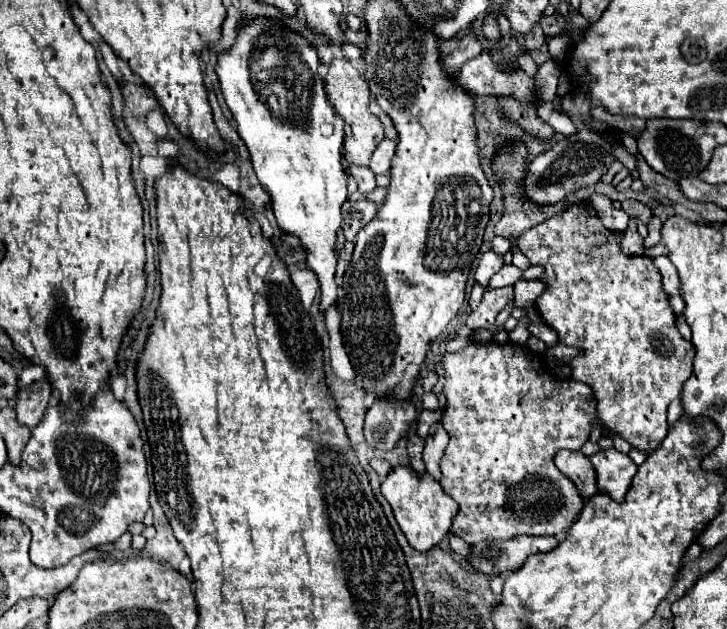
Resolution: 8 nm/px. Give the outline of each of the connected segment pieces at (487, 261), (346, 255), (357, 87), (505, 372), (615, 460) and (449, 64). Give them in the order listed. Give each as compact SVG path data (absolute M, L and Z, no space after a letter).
M488 250L488 252L482 256L482 260L480 260L478 268L476 268L476 282L482 284L482 286L488 286L488 280L490 280L502 266L504 266L504 258L502 258L500 254L496 254L494 250Z
M344 242L344 246L338 250L338 268L336 268L336 284L342 284L342 276L344 270L348 268L348 262L352 258L352 250L354 250L354 242Z
M334 58L328 66L328 74L324 76L324 90L328 100L332 100L332 106L344 120L344 155L353 164L369 166L370 155L376 150L378 142L384 140L384 128L380 120L368 112L370 102L370 90L364 80L364 76L346 60L346 58Z
M468 344L454 354L444 354L442 364L446 370L444 394L448 398L444 428L450 434L450 442L440 462L440 484L460 502L452 532L468 544L480 540L510 540L522 534L556 536L566 532L580 514L584 498L580 498L576 486L556 468L554 454L562 448L580 450L588 440L592 422L598 422L592 388L582 382L554 382L542 366L544 358L518 344Z
M616 448L598 450L590 456L590 460L596 468L598 490L608 494L616 502L622 502L638 466Z
M470 30L464 38L454 36L448 42L440 44L440 62L444 64L448 74L458 76L462 64L480 52L482 52L480 38L478 38L476 30Z

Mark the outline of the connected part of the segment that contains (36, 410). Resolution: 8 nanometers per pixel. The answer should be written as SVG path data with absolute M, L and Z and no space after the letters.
M48 378L38 380L30 386L32 388L28 388L28 386L20 388L18 404L14 408L18 422L28 426L28 428L32 428L32 426L36 426L36 422L40 422L48 402L50 402L50 396L52 396L52 386L50 386Z

